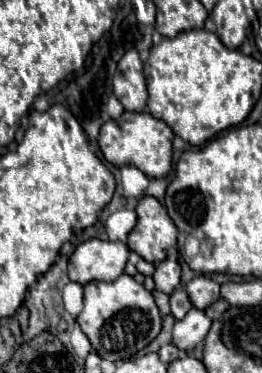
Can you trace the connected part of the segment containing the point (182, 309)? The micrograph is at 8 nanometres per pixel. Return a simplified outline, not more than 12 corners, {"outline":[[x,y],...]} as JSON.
{"outline":[[185,288],[169,298],[171,314],[181,320],[193,308]]}

